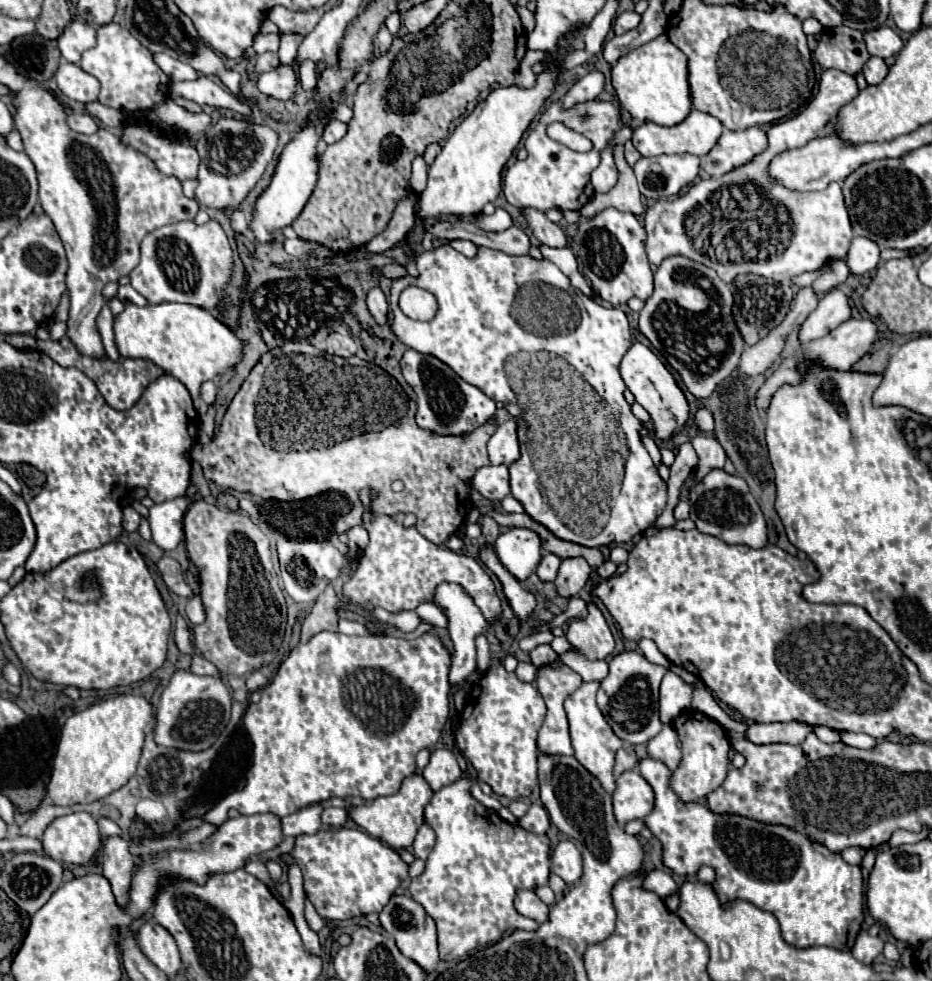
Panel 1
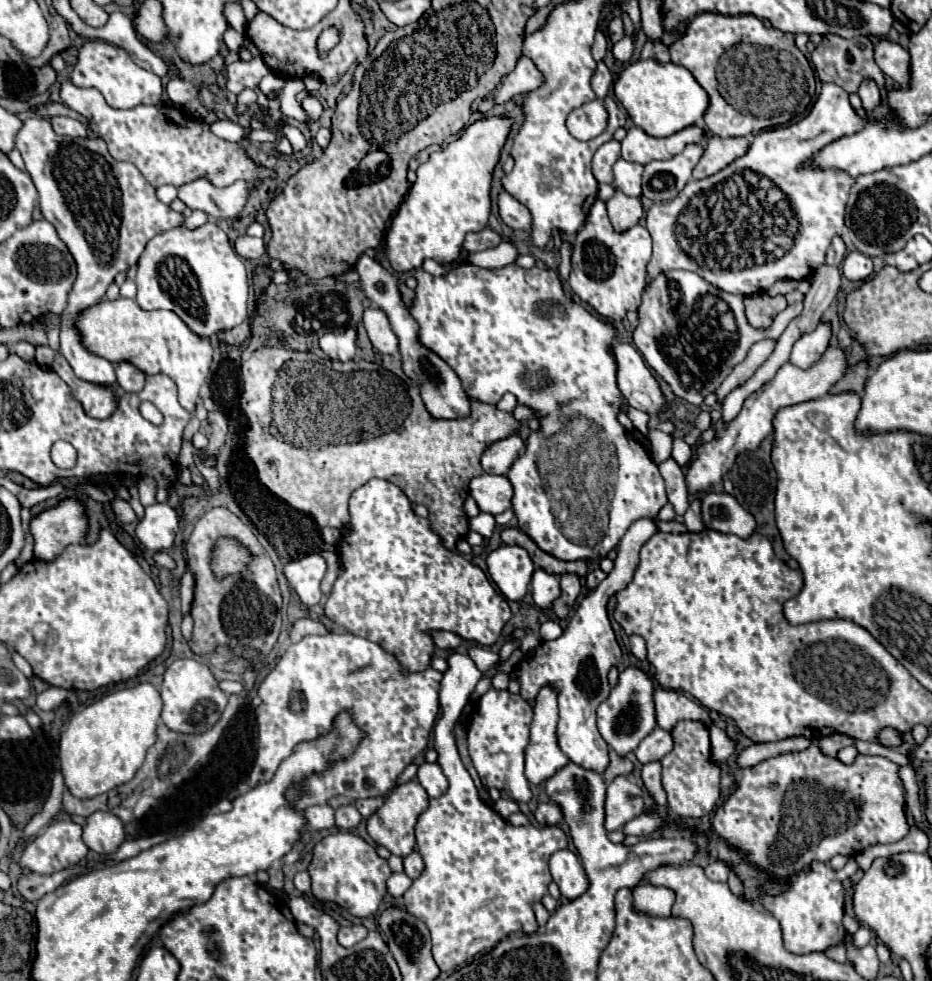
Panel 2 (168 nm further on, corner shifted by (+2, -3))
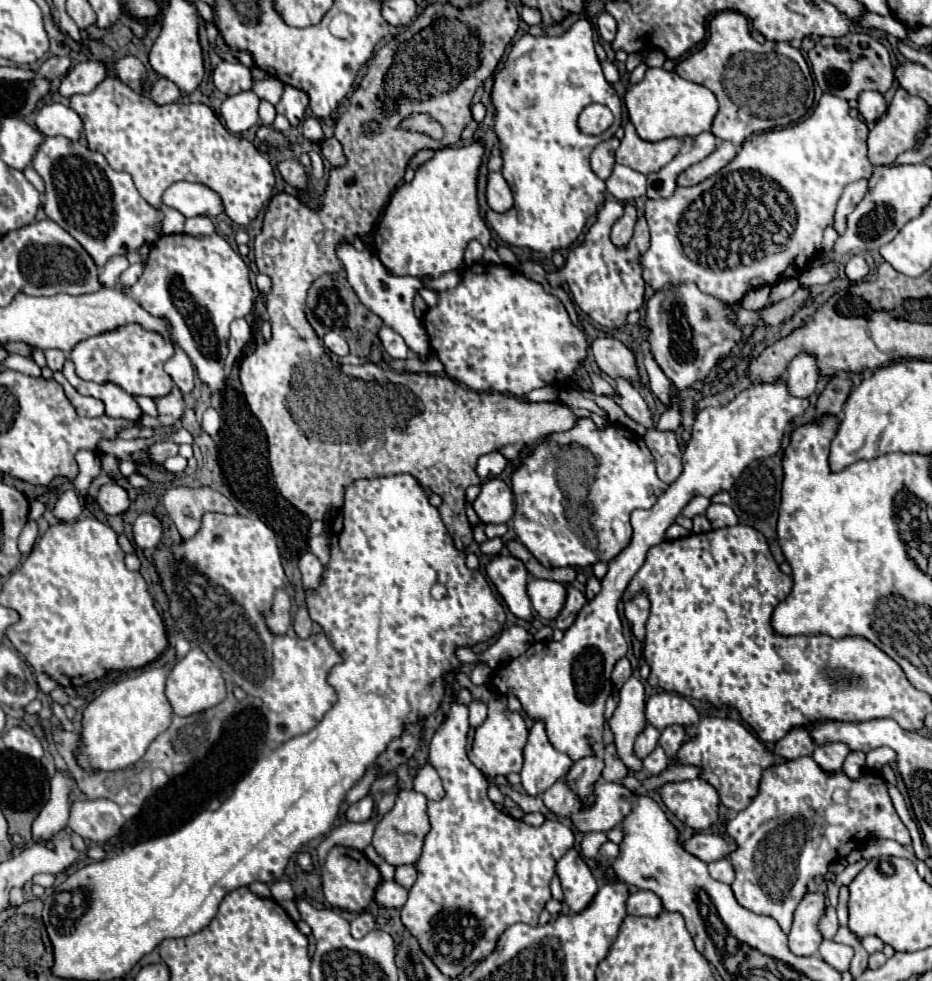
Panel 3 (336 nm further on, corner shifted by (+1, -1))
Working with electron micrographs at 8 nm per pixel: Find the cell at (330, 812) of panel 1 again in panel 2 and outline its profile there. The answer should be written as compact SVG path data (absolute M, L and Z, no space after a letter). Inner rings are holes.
M354 804L350 806L342 806L336 810L336 826L338 828L344 828L344 830L350 830L354 826L358 826L362 820L362 814L358 812L358 808Z

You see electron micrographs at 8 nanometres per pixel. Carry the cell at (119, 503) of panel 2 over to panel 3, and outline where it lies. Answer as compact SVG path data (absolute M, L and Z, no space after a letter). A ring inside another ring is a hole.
M107 484L101 488L99 496L97 496L97 504L101 506L101 510L105 514L111 514L111 516L117 516L117 514L125 514L129 510L129 496L127 492L117 486L117 484Z

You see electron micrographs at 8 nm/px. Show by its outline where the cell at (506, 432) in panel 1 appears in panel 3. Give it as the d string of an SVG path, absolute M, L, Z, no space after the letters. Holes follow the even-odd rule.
M489 452L479 458L477 474L481 476L481 480L489 480L489 478L499 476L505 466L507 466L507 458L501 452Z

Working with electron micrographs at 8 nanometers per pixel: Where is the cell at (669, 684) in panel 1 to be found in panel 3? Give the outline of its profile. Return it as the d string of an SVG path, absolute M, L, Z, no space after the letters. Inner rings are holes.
M657 692L647 700L645 708L649 724L653 724L657 730L665 730L667 726L681 724L681 726L693 726L699 724L701 716L695 710L691 702L687 702L679 694L667 694Z

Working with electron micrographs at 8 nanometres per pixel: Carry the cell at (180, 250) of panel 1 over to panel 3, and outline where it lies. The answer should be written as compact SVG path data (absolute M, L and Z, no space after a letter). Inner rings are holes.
M217 232L211 236L191 236L191 234L161 236L151 246L151 258L147 258L145 270L129 294L149 314L163 316L171 322L173 338L181 344L181 348L185 348L185 352L193 360L199 380L209 384L215 392L219 392L225 384L223 360L227 356L229 324L237 318L245 318L253 310L253 288L249 282L249 268L243 262L243 258L225 242L225 238L219 236Z

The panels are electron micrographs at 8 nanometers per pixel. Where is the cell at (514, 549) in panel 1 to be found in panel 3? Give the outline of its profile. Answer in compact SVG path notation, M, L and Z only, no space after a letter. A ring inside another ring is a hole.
M497 556L487 566L487 576L495 584L497 592L503 596L509 610L527 620L531 616L531 602L527 596L527 578L529 572L519 558L513 556Z

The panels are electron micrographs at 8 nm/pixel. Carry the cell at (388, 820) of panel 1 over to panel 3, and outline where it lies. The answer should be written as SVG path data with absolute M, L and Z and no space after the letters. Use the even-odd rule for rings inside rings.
M401 790L395 806L377 822L373 846L375 850L393 866L401 864L415 864L421 856L423 838L429 832L429 818L427 818L427 798L415 790Z

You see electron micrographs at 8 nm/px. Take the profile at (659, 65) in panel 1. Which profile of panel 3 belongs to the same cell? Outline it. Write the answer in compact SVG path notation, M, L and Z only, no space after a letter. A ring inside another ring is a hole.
M647 68L643 80L627 88L625 106L637 134L647 142L657 142L671 136L697 136L711 130L711 122L717 114L717 100L709 88L683 80L677 72L669 72L665 68Z

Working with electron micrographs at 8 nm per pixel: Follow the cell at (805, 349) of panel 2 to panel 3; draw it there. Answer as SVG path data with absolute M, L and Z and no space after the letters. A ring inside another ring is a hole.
M799 352L787 366L787 384L789 392L799 398L807 398L815 392L815 384L819 378L817 358L811 352Z

